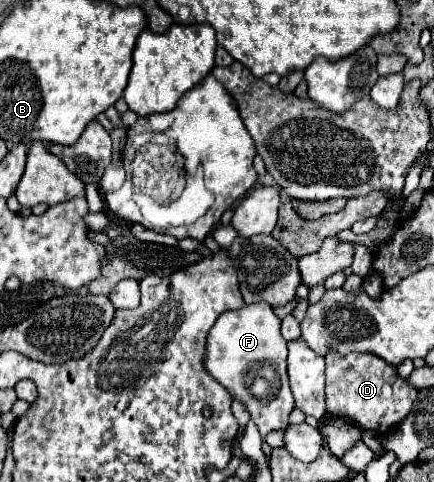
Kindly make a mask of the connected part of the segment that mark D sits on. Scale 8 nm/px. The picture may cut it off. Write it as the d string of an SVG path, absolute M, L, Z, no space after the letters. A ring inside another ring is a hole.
M337 351L325 355L325 415L351 419L357 425L375 431L379 437L385 437L389 429L407 419L411 405L417 399L417 391L397 375L393 365L375 357L377 355L373 353L355 351L349 353L349 359L347 355L337 355Z

